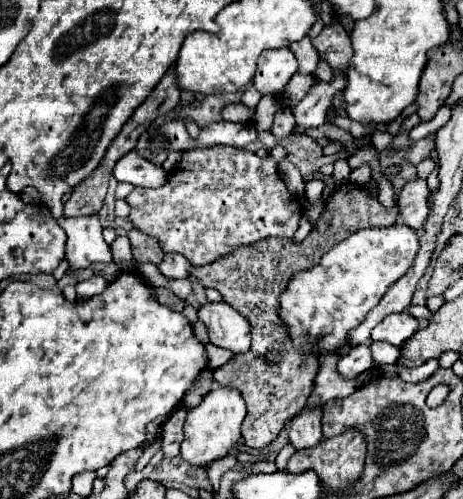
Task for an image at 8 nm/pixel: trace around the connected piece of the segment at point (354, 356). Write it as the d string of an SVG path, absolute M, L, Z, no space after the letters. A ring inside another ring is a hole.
M368 344L352 348L348 354L344 354L338 362L338 372L346 378L354 378L362 372L366 372L372 366L372 352Z

